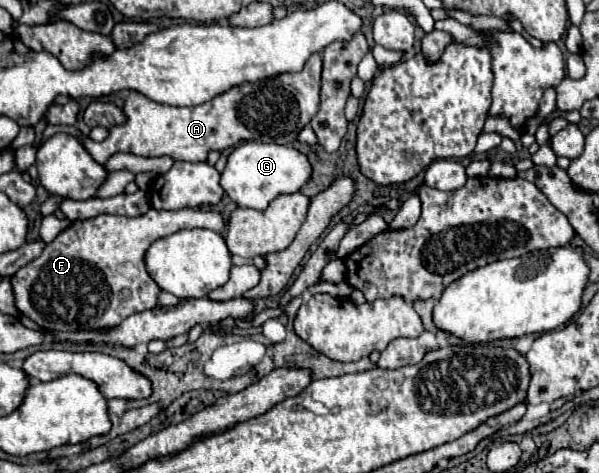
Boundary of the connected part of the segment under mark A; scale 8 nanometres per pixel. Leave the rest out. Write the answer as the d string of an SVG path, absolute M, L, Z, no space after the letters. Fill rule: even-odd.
M314 53L300 73L284 73L278 77L262 79L260 83L242 83L218 97L194 105L194 107L172 107L156 103L138 91L130 91L122 111L126 113L126 123L110 129L106 141L97 143L89 136L82 137L76 127L46 127L44 139L54 133L70 133L80 137L86 151L96 163L106 163L114 153L132 153L142 157L168 155L174 161L206 161L208 151L224 151L238 145L240 141L262 141L290 145L296 141L298 133L310 123L318 113L320 105L320 71L322 55Z

